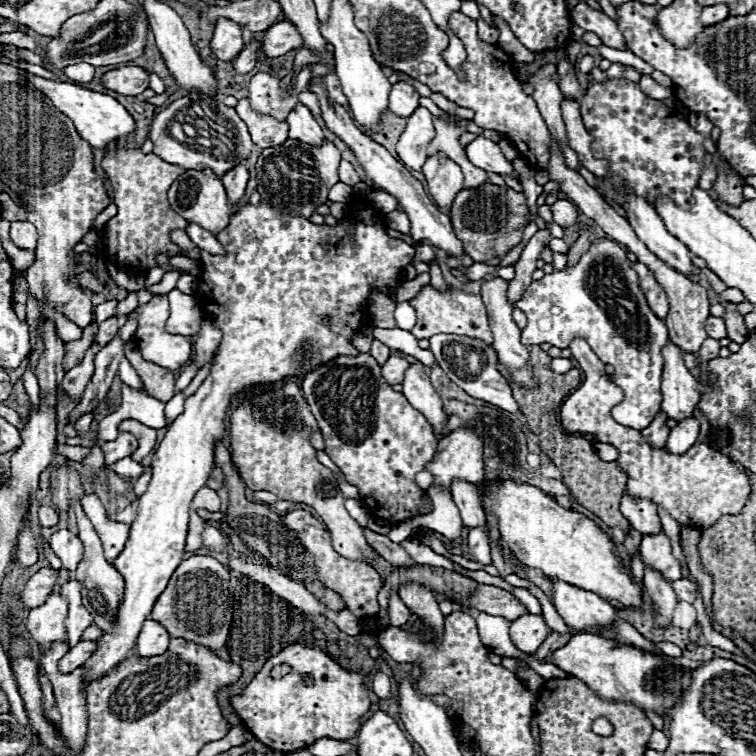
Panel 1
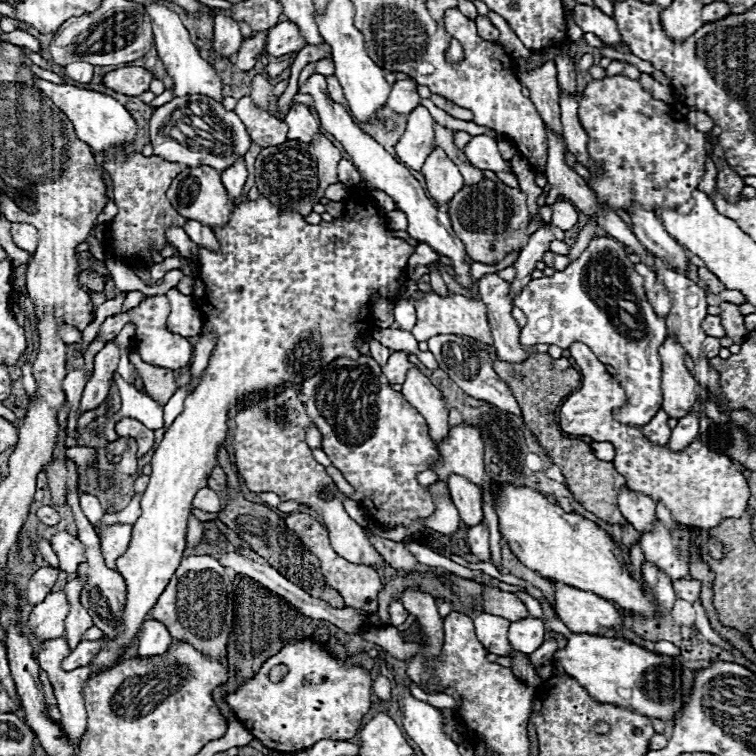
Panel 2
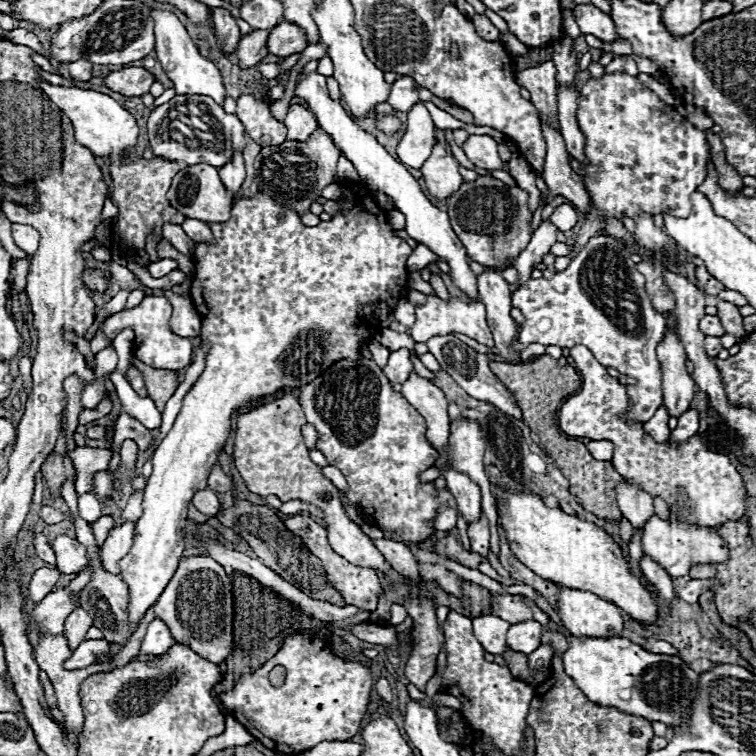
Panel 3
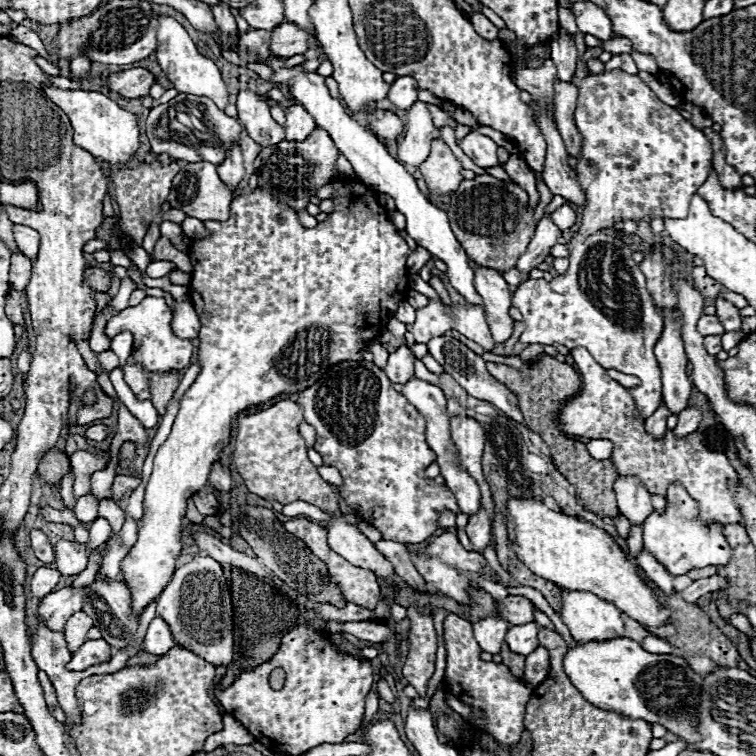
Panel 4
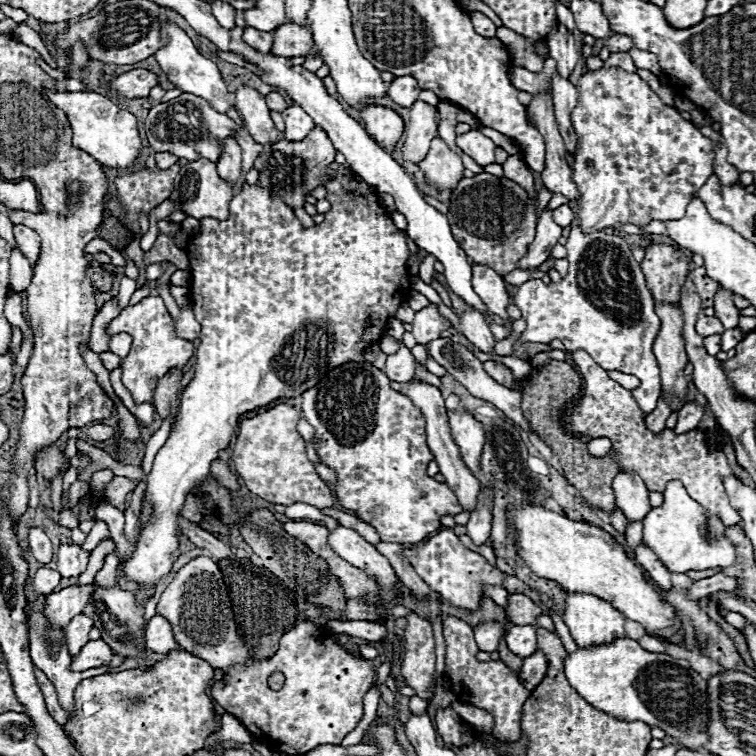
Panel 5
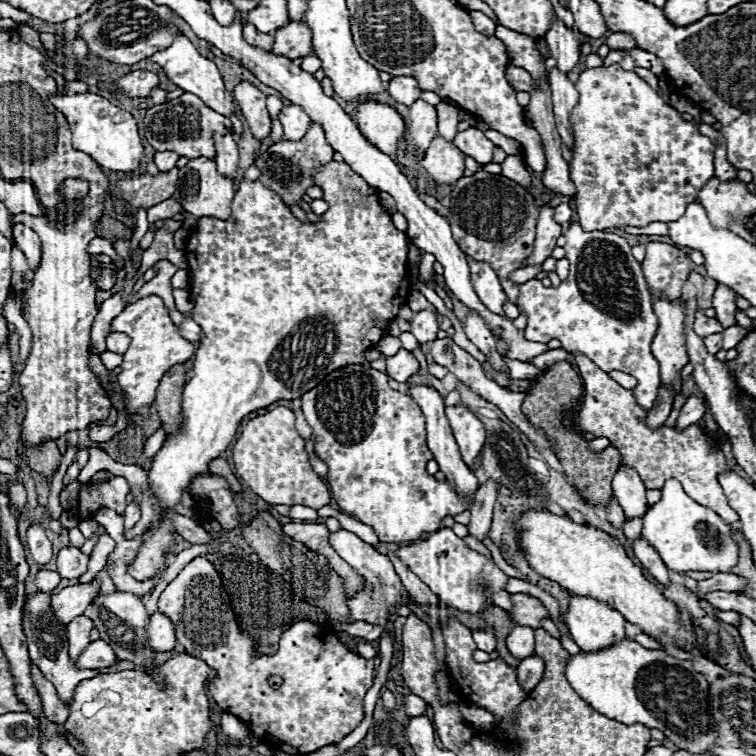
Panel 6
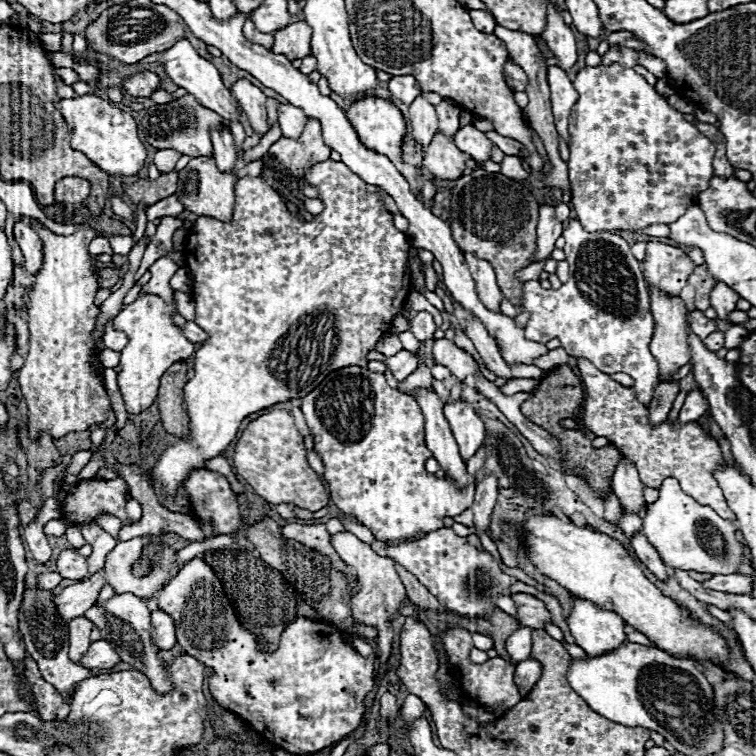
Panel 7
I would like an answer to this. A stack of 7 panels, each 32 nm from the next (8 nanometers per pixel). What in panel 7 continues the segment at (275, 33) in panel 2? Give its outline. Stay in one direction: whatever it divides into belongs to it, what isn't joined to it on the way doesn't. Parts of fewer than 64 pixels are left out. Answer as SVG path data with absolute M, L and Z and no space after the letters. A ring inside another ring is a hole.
M292 22L278 32L274 32L272 52L284 54L288 60L298 60L310 56L312 28L306 22Z

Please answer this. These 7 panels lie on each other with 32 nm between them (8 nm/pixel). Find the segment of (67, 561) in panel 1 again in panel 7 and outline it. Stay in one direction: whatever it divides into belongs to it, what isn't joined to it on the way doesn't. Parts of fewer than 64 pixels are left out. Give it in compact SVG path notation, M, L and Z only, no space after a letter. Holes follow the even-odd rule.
M68 548L68 550L62 550L58 560L56 560L56 566L58 566L58 572L62 578L72 578L72 580L82 580L86 574L88 574L88 568L86 568L86 556L78 554L76 548Z

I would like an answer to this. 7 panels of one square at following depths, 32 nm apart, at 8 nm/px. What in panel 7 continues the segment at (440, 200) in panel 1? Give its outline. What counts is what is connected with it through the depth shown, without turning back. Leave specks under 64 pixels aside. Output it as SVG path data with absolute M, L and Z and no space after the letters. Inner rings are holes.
M438 132L424 150L422 166L436 180L458 180L466 168L466 160L468 156L454 146L454 140Z

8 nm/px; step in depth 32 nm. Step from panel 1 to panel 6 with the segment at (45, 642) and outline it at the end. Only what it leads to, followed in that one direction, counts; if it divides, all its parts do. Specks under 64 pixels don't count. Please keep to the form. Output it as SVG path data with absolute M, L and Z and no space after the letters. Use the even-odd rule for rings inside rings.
M96 580L88 584L76 584L60 590L58 594L50 596L50 616L56 624L68 624L72 618L80 616L86 606L98 594L100 584Z

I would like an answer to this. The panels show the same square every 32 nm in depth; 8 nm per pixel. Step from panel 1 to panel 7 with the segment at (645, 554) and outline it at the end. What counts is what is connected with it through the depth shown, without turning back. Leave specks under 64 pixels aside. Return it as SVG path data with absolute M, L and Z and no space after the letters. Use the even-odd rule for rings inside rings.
M666 478L660 486L660 498L654 504L648 504L642 534L658 550L664 564L676 570L710 574L736 572L744 554L742 542L736 538L734 524L720 518L710 506L702 506L684 494L674 478Z

